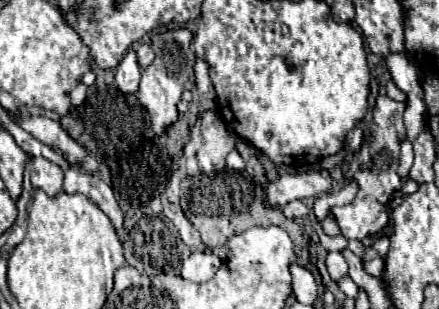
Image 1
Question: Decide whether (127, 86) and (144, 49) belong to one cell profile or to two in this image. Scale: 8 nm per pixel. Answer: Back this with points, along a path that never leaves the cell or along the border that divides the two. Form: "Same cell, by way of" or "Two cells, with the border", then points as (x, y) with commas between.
Two cells, with the border (132, 48), (135, 52), (137, 63), (140, 70)

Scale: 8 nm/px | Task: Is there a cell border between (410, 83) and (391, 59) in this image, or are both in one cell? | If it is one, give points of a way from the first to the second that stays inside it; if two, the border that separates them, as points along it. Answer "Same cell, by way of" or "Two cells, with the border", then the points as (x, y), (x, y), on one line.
Same cell, by way of (403, 73)

